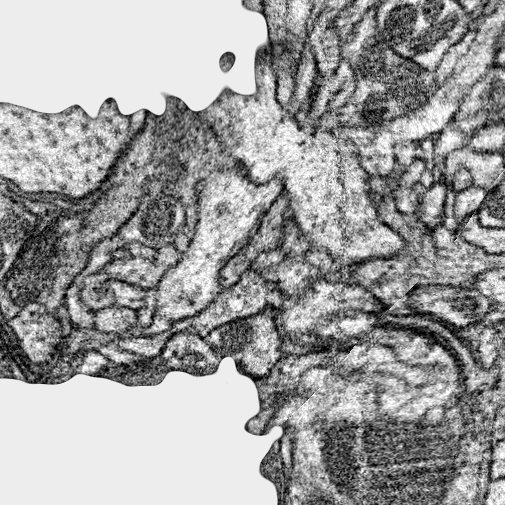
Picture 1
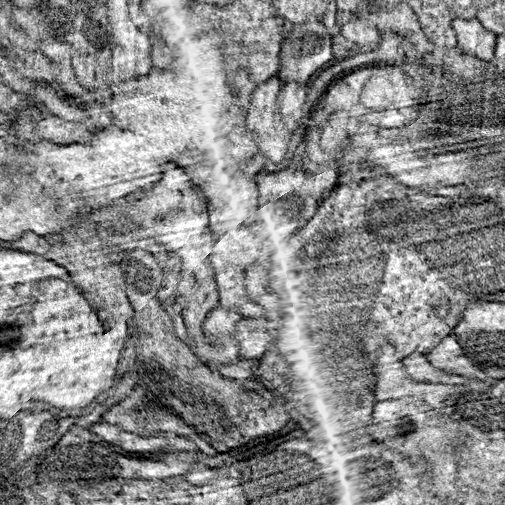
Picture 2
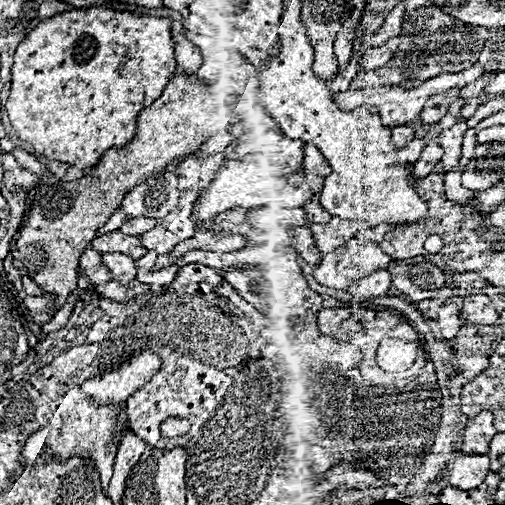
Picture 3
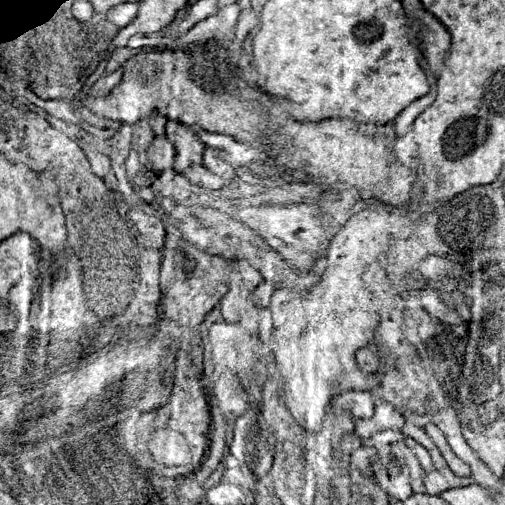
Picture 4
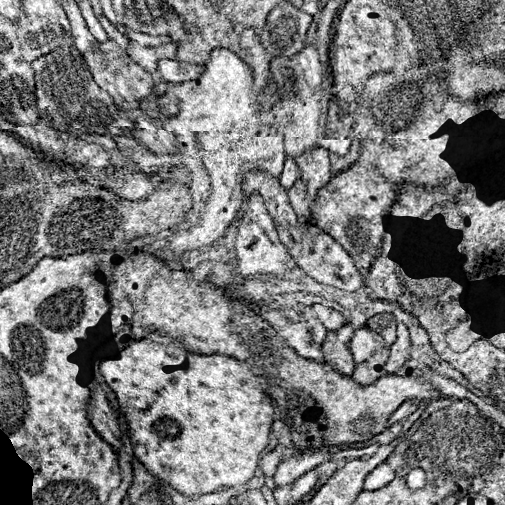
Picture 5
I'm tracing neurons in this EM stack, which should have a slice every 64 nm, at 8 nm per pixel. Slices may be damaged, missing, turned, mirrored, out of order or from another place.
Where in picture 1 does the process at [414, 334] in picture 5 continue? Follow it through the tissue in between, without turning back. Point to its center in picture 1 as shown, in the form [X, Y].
[93, 362]

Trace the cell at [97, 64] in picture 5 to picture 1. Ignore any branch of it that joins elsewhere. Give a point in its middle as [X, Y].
[404, 155]

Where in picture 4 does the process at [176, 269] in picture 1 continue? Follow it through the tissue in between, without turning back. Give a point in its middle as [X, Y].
[292, 229]

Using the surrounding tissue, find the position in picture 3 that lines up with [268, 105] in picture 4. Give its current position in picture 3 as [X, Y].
[102, 170]

